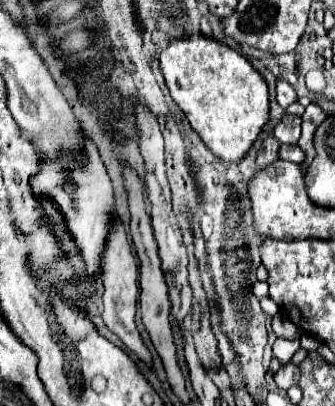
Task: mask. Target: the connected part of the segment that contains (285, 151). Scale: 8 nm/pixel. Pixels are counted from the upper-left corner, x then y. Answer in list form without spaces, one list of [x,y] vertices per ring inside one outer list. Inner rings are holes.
[[[297,144],[281,146],[279,156],[281,156],[281,160],[289,160],[289,162],[295,162],[295,164],[303,164],[305,162],[305,154],[303,154],[303,150]]]

